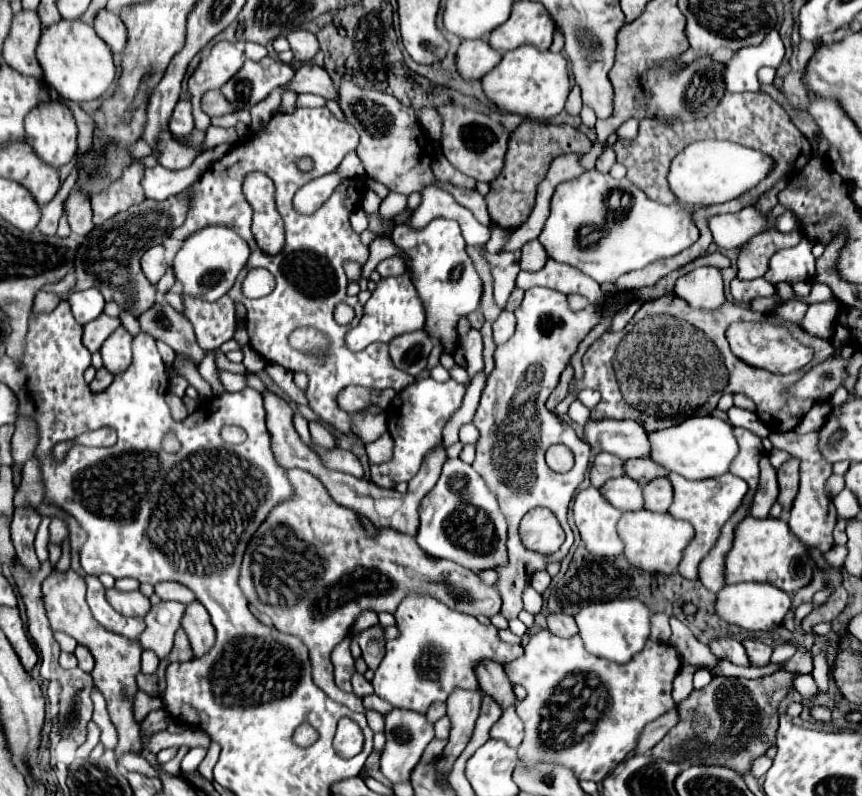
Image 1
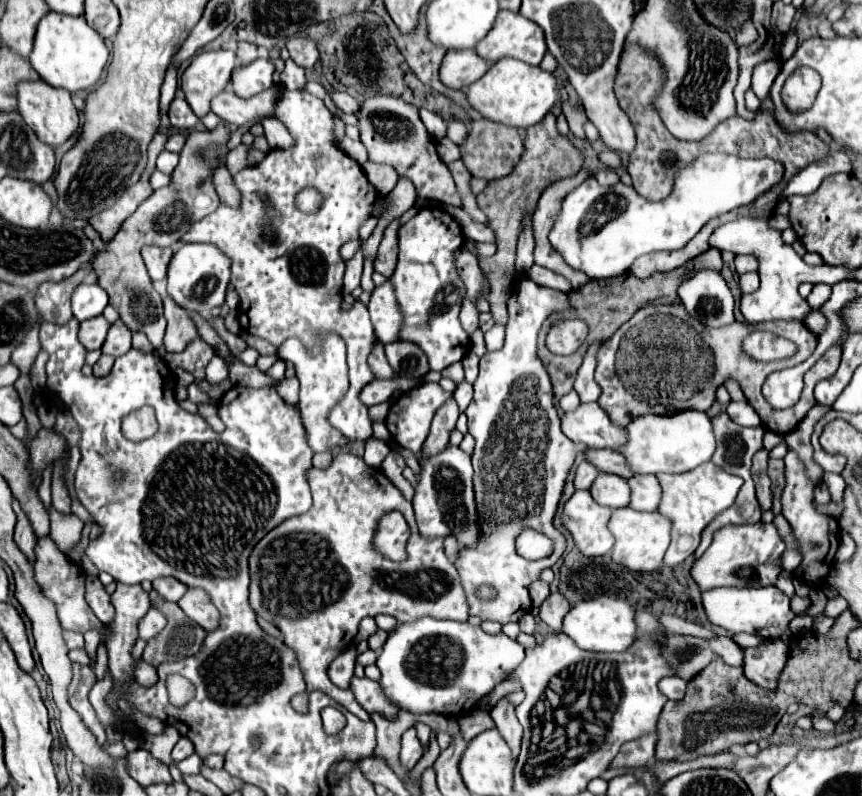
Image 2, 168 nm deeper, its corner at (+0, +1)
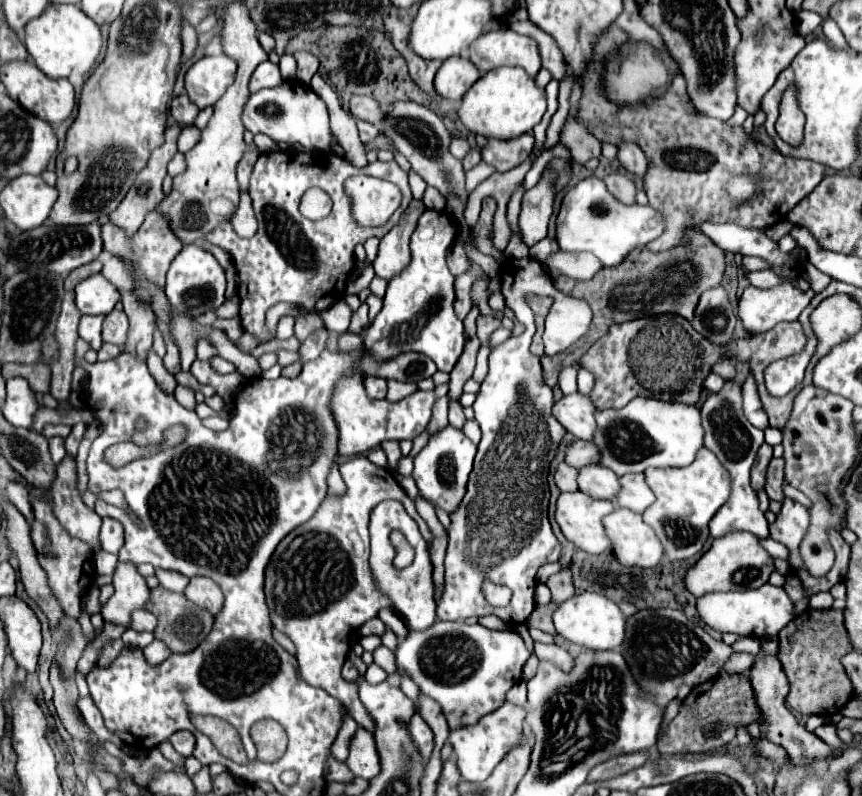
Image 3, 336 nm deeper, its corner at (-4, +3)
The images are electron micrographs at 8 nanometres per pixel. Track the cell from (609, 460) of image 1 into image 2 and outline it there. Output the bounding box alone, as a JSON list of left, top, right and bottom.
[574,462,598,490]

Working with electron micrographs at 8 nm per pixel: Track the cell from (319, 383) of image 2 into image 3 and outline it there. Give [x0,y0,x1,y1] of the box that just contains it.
[328,370,436,456]

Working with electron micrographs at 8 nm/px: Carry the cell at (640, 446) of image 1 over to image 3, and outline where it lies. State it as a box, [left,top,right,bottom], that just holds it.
[552,392,596,440]

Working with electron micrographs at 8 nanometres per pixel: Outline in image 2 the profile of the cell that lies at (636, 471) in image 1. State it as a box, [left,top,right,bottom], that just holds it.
[586,448,632,478]

